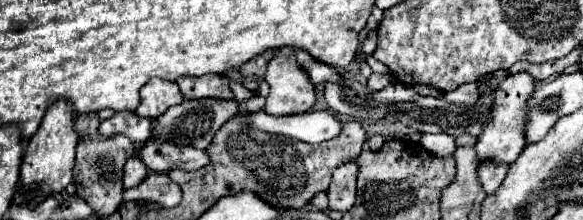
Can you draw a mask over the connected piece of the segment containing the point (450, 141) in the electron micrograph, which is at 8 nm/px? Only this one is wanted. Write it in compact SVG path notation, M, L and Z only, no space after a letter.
M424 133L422 139L420 139L420 145L434 153L434 155L452 155L456 151L456 145L454 145L454 137L452 135L446 135L446 133L438 133L438 135L430 135L430 133Z

